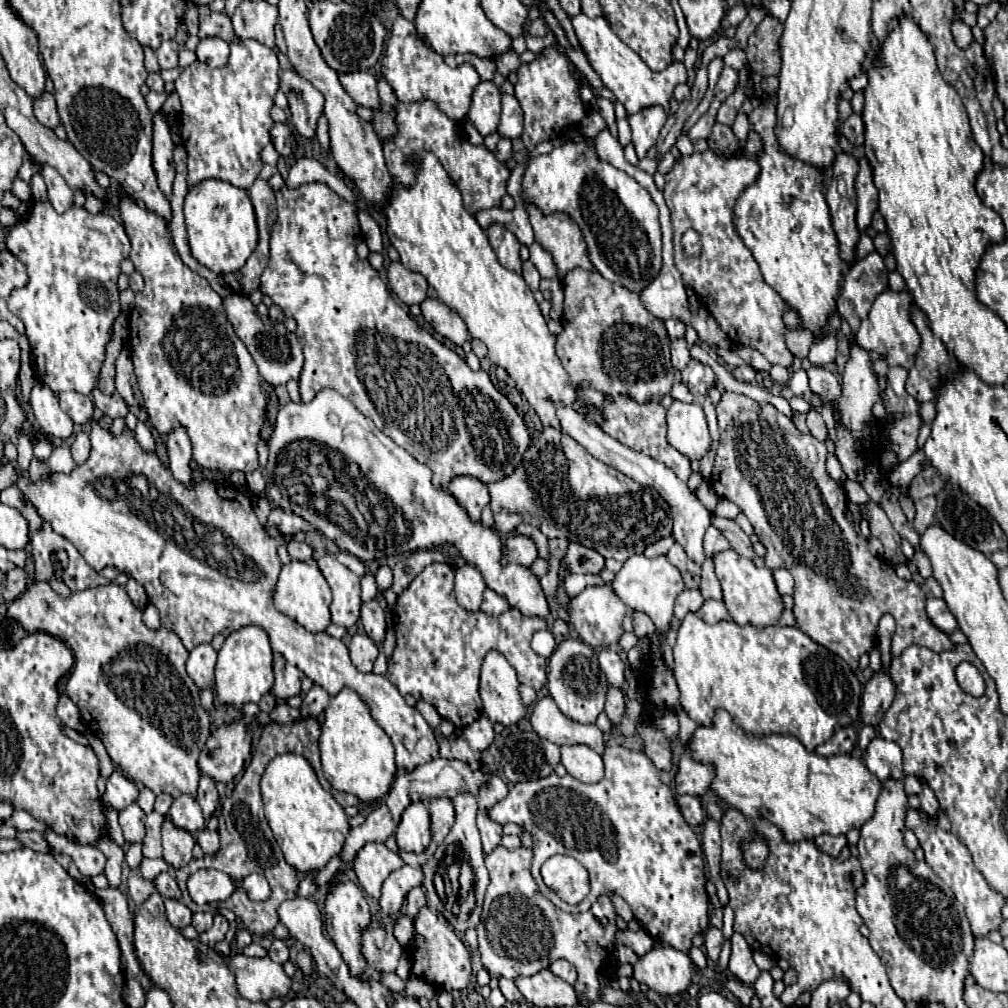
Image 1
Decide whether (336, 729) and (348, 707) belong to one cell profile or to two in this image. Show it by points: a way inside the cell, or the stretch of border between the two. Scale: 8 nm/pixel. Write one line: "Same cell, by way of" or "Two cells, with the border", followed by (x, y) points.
Same cell, by way of (341, 721)

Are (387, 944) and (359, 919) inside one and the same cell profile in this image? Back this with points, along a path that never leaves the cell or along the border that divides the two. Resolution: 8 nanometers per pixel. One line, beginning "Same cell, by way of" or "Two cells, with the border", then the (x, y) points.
Two cells, with the border (366, 964), (363, 954), (360, 950), (360, 940), (362, 932), (373, 922)

